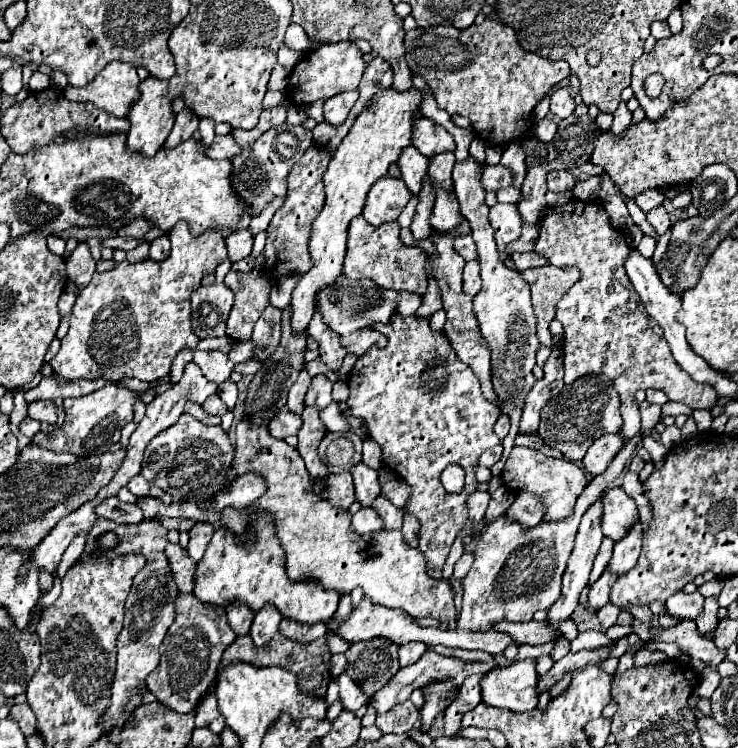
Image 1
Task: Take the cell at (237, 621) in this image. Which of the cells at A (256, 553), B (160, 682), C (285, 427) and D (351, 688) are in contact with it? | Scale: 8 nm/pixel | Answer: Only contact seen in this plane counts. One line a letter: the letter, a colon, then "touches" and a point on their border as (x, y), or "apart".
A: touches (241, 603)
B: touches (228, 623)
C: apart
D: apart

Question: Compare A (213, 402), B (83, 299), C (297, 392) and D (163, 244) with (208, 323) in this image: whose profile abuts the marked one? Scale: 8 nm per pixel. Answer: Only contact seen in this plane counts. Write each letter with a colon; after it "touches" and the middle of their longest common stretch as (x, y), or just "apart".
A: apart
B: touches (190, 314)
C: apart
D: apart

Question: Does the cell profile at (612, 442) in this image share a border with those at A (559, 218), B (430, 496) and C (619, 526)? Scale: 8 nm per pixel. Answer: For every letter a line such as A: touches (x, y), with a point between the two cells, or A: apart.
A: touches (621, 437)
B: apart
C: apart

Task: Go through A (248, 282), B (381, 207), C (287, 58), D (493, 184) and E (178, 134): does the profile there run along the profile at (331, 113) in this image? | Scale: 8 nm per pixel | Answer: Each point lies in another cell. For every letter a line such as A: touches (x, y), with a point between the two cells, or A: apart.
A: apart
B: apart
C: apart
D: apart
E: apart

